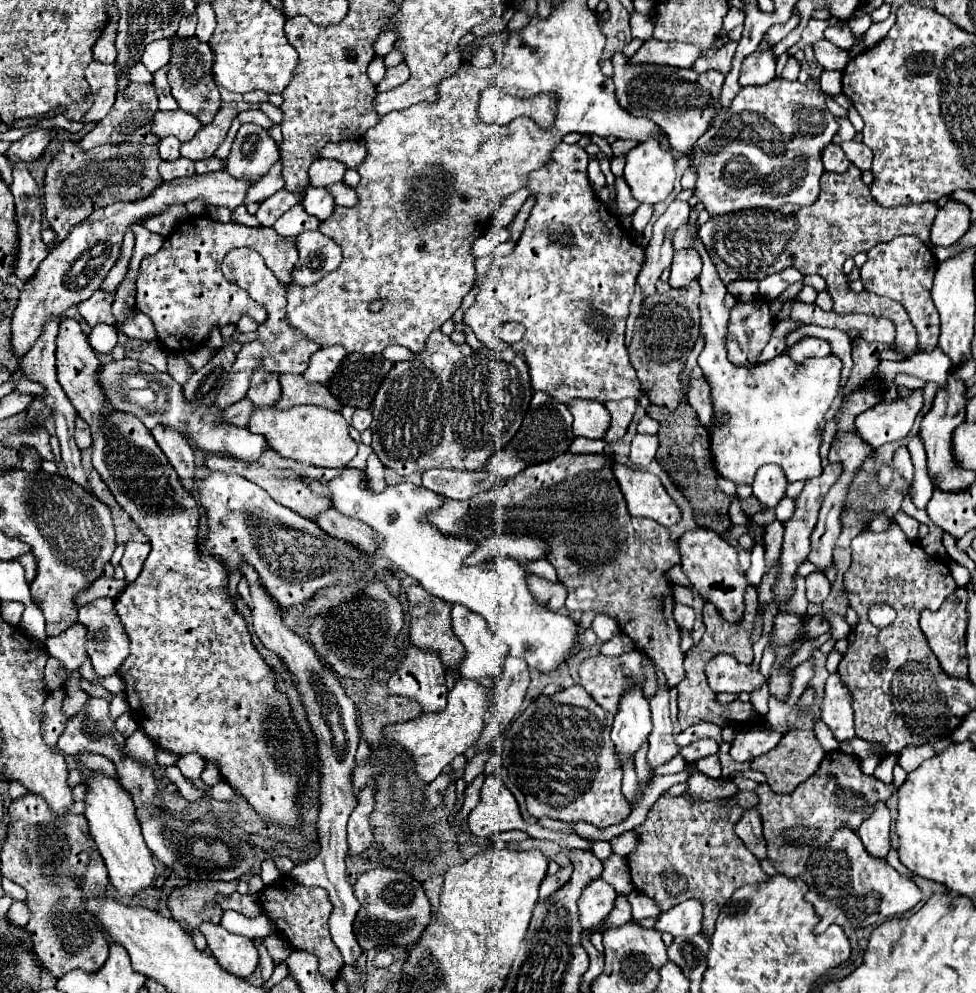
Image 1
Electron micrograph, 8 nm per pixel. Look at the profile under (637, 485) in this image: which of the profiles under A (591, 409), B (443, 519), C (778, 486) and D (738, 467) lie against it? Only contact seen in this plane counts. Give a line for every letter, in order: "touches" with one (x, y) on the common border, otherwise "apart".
A: apart
B: touches (626, 503)
C: apart
D: apart

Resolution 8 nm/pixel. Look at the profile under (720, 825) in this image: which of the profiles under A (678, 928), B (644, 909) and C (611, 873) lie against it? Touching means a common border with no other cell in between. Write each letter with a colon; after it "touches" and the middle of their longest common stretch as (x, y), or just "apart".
A: touches (683, 902)
B: touches (649, 897)
C: touches (629, 873)

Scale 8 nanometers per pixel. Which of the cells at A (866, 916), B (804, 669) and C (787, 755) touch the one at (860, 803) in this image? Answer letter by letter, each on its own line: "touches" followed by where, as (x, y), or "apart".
A: touches (826, 843)
B: apart
C: touches (798, 783)

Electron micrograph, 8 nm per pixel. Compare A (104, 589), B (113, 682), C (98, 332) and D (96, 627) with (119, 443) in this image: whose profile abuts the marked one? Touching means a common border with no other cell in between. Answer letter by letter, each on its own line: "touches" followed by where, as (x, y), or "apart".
A: touches (121, 592)
B: touches (122, 681)
C: touches (90, 344)
D: touches (126, 634)

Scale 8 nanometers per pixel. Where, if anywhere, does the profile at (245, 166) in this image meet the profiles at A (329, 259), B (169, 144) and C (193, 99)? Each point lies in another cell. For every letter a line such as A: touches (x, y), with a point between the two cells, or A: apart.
A: apart
B: apart
C: apart

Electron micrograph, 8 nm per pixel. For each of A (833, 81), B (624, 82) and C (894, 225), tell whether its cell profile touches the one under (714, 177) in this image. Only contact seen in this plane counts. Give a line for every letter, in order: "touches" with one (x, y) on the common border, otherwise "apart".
A: touches (820, 87)
B: touches (707, 129)
C: touches (779, 206)

